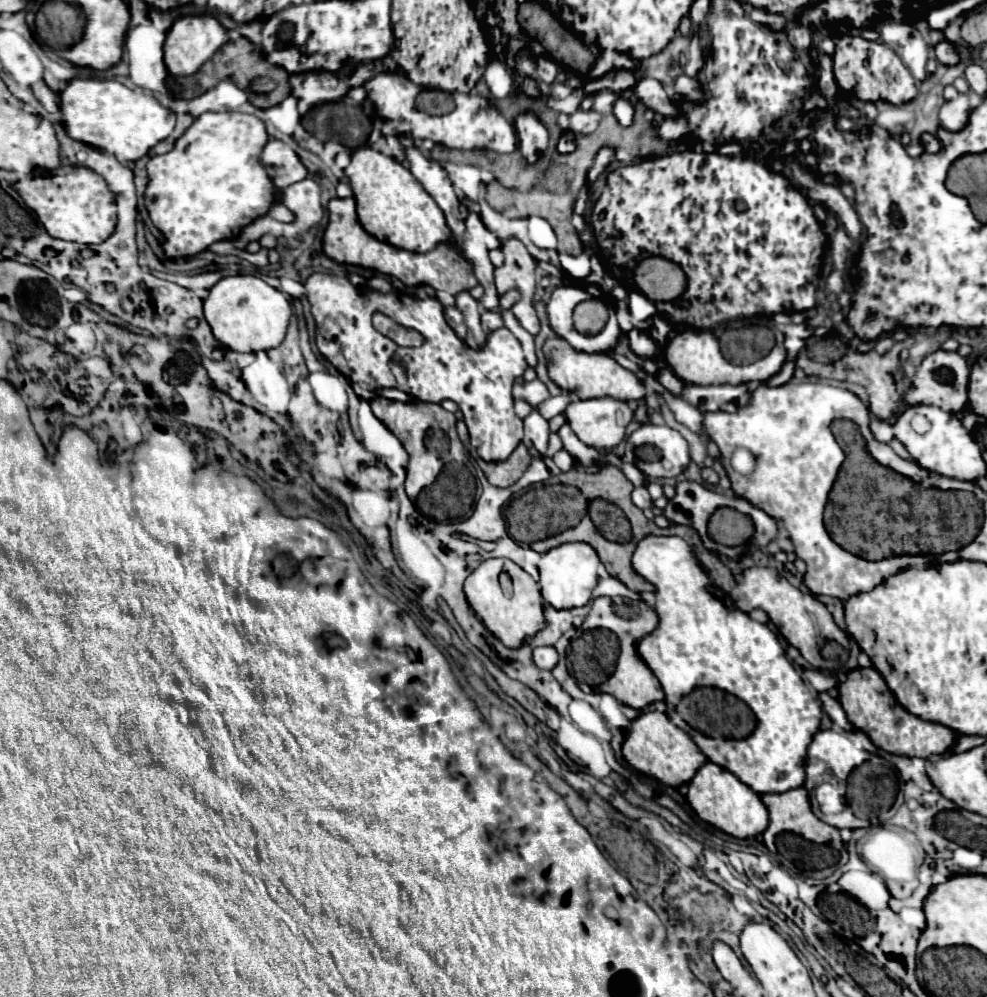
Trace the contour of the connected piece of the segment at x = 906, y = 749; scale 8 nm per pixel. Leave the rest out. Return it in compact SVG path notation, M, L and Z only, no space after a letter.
M854 669L848 673L846 681L840 683L840 703L854 727L864 731L870 741L894 755L906 757L922 757L930 759L934 755L944 755L948 749L954 747L956 735L952 729L940 723L924 721L912 713L908 713L896 699L894 693L888 689L886 681L876 669Z

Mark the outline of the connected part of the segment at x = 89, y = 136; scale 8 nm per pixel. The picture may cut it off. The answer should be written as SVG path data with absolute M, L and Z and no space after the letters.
M72 79L60 93L60 111L64 115L66 133L72 139L114 155L122 163L144 157L156 143L170 137L176 121L176 115L160 105L158 99L142 91L128 89L114 79Z

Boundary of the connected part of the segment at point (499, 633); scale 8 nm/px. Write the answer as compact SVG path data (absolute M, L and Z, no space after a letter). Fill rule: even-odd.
M486 559L480 563L478 569L470 573L470 577L464 582L464 593L470 603L470 607L476 611L476 615L484 621L484 625L494 633L496 639L500 639L502 645L510 649L518 649L524 645L526 639L534 637L538 631L542 631L548 623L544 617L544 605L542 605L542 593L538 589L538 583L518 565L514 565L508 559ZM502 571L510 571L510 577L514 581L514 593L512 597L506 597L500 589L498 575Z

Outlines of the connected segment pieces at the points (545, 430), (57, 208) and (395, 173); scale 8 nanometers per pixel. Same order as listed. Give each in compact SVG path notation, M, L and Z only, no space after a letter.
M532 409L532 413L524 419L524 435L526 435L526 439L532 441L532 445L536 447L536 451L540 455L546 453L550 427L548 427L548 421L536 409Z
M76 167L66 175L54 177L30 177L16 183L18 193L24 197L26 207L30 207L40 223L52 237L76 241L76 243L102 243L116 227L116 203L114 195L94 171Z
M360 147L352 153L352 161L344 173L354 191L358 219L362 227L376 239L414 253L428 253L438 243L452 239L452 231L442 209L414 179L414 175L396 159L370 147Z

